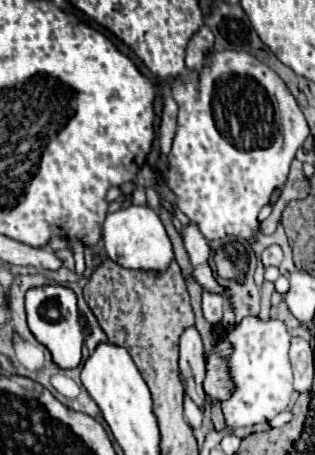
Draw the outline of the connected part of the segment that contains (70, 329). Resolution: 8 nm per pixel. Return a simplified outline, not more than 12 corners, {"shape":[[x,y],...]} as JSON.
{"shape":[[31,288],[27,324],[59,368],[81,364],[77,298]]}

